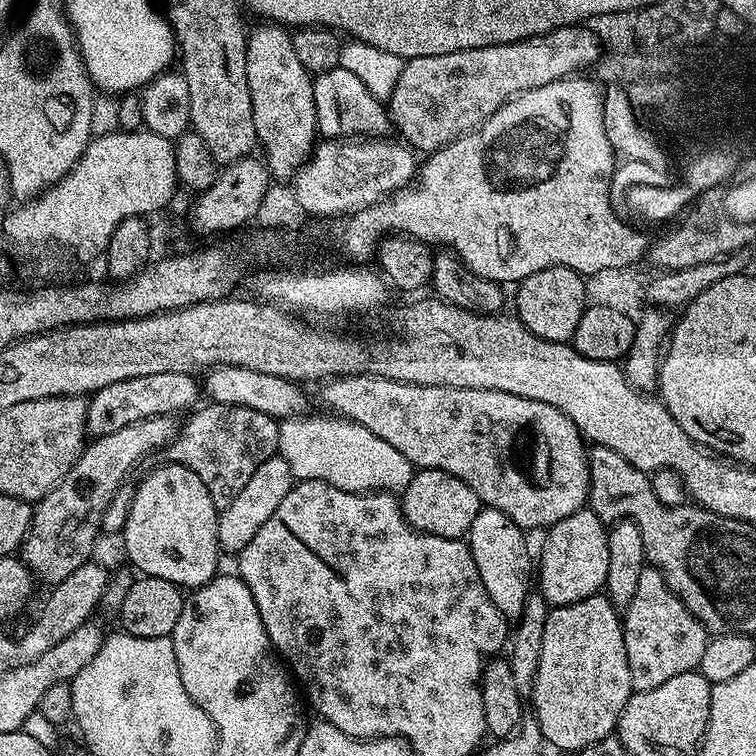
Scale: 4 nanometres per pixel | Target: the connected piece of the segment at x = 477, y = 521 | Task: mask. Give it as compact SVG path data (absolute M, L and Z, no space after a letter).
M484 506L474 518L466 537L482 586L486 586L486 594L490 594L490 602L494 602L510 622L519 621L530 591L528 583L534 580L534 556L528 553L528 540L524 536L527 536L525 529L502 514L502 510Z

